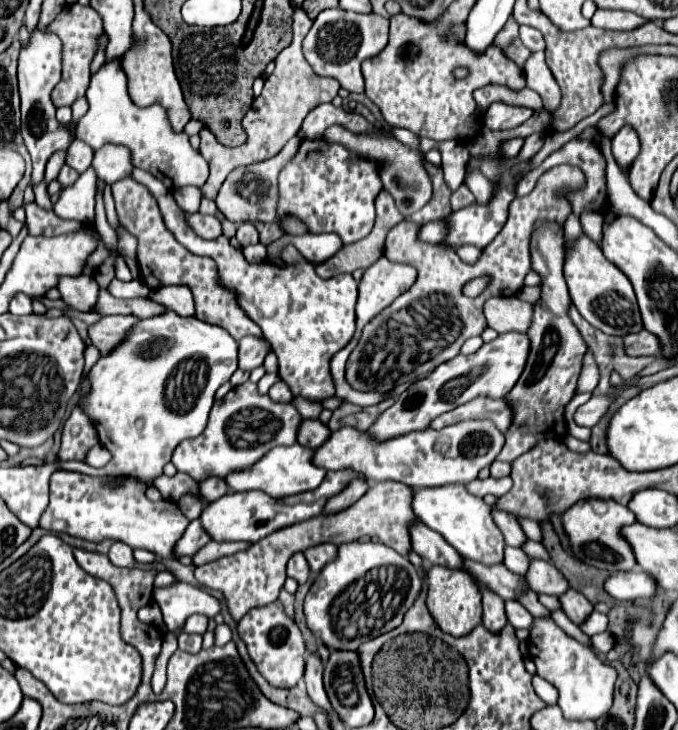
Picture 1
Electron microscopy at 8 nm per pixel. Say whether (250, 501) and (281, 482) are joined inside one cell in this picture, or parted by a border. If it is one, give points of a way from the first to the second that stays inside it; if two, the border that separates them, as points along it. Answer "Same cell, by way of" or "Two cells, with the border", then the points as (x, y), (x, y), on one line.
Two cells, with the border (229, 490), (235, 492), (260, 490), (277, 499), (316, 490), (317, 486), (321, 485), (321, 482)

